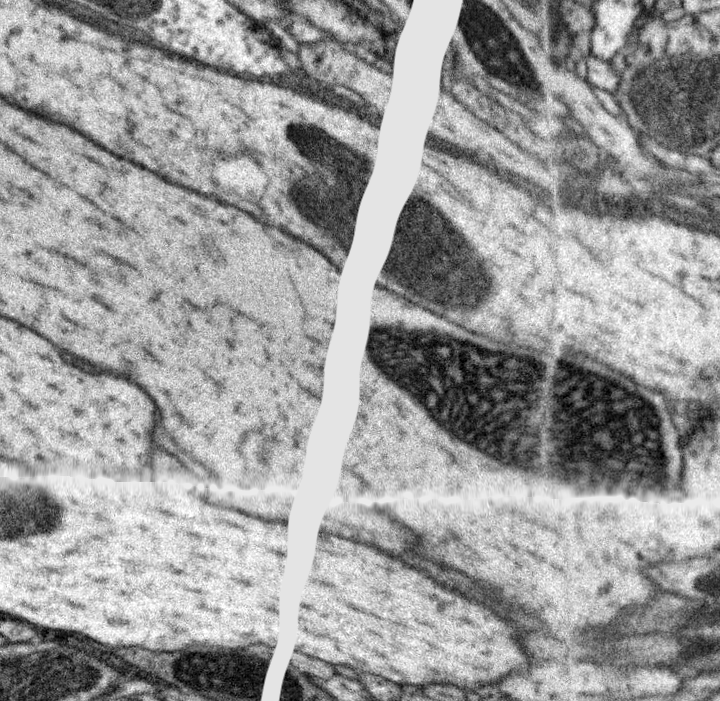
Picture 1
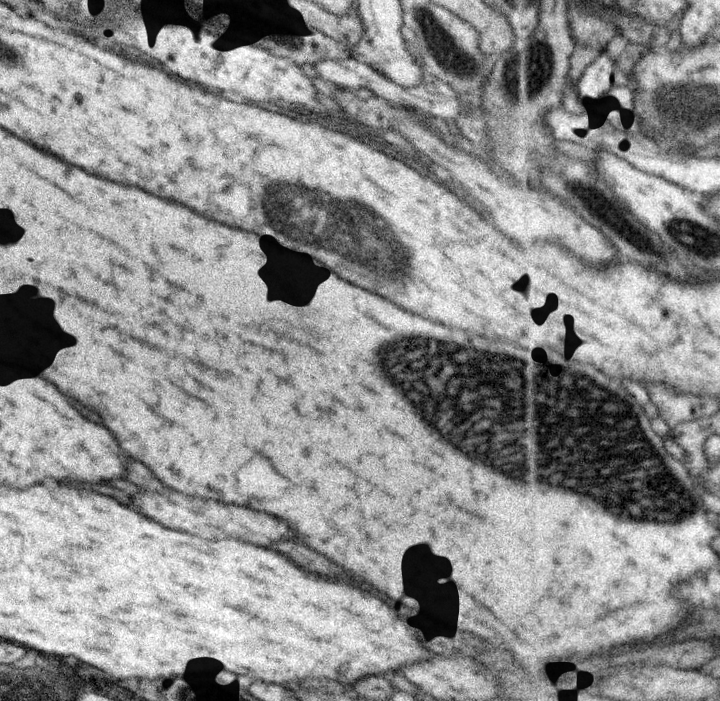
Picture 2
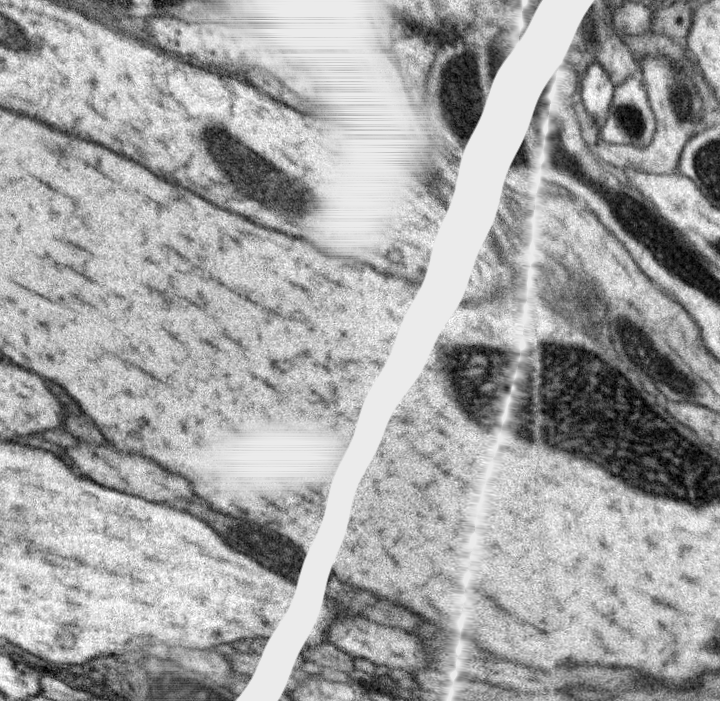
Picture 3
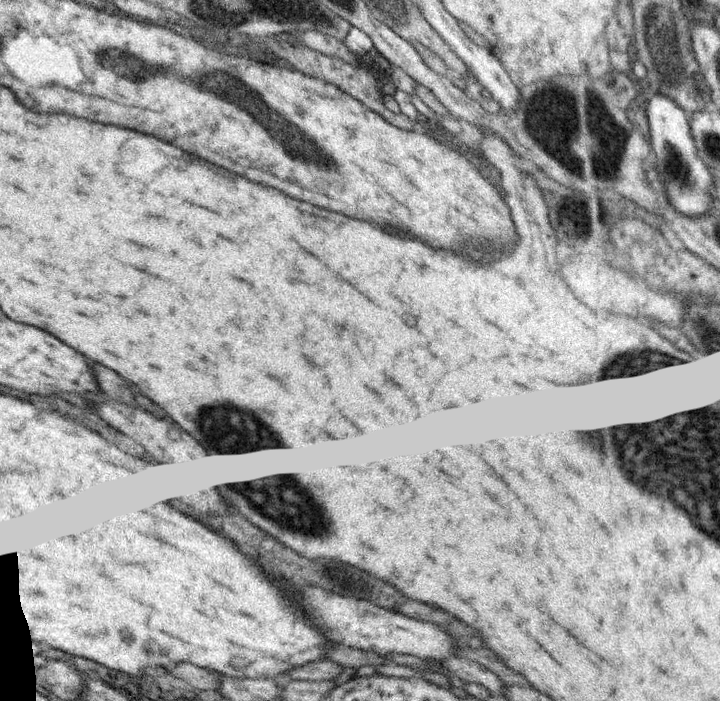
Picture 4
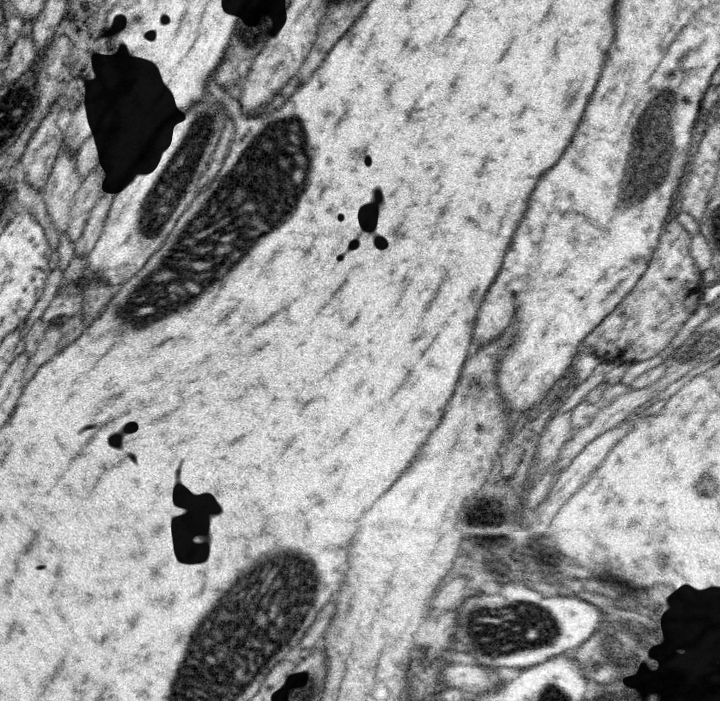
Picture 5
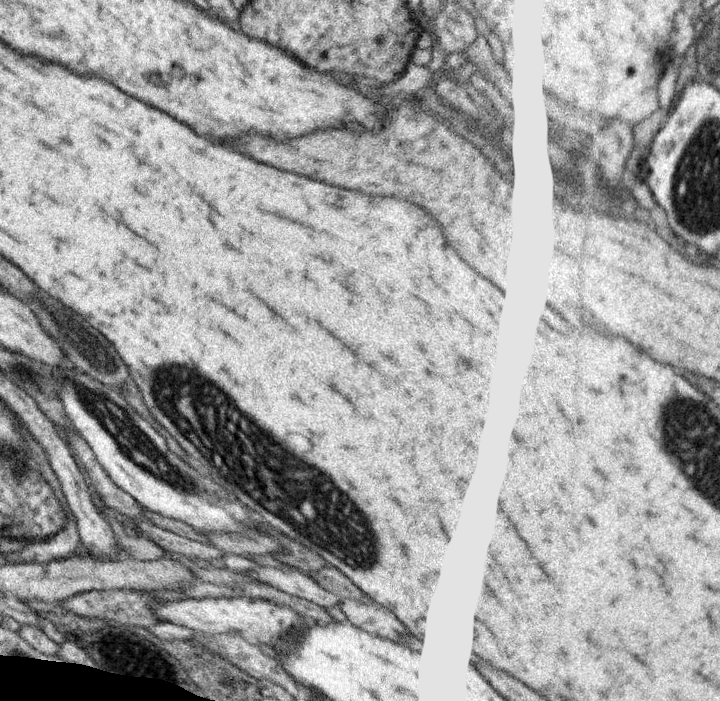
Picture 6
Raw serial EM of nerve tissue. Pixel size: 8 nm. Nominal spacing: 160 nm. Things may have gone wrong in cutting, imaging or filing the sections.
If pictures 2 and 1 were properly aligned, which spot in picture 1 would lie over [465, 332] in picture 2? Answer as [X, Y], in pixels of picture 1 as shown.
[485, 325]

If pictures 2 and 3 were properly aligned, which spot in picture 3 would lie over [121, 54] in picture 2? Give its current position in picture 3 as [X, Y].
[92, 20]

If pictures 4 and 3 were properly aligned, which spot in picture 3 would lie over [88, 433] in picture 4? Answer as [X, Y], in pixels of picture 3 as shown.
[22, 461]

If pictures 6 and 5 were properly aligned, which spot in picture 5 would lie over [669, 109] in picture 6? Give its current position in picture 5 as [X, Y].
[557, 601]

